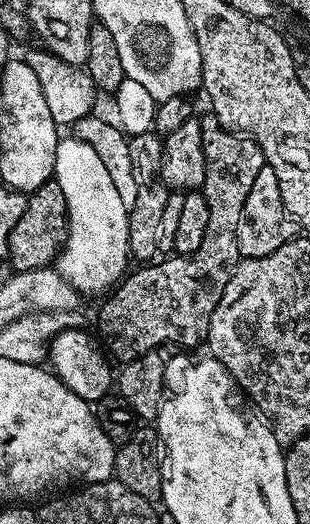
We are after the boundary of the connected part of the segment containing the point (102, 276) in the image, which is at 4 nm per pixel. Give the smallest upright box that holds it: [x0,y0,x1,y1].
[53,136,131,296]

